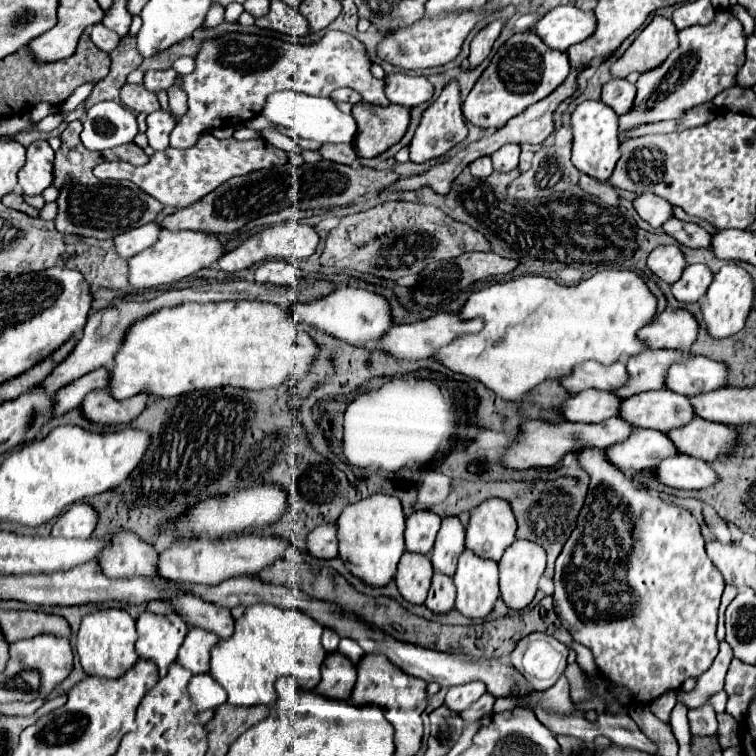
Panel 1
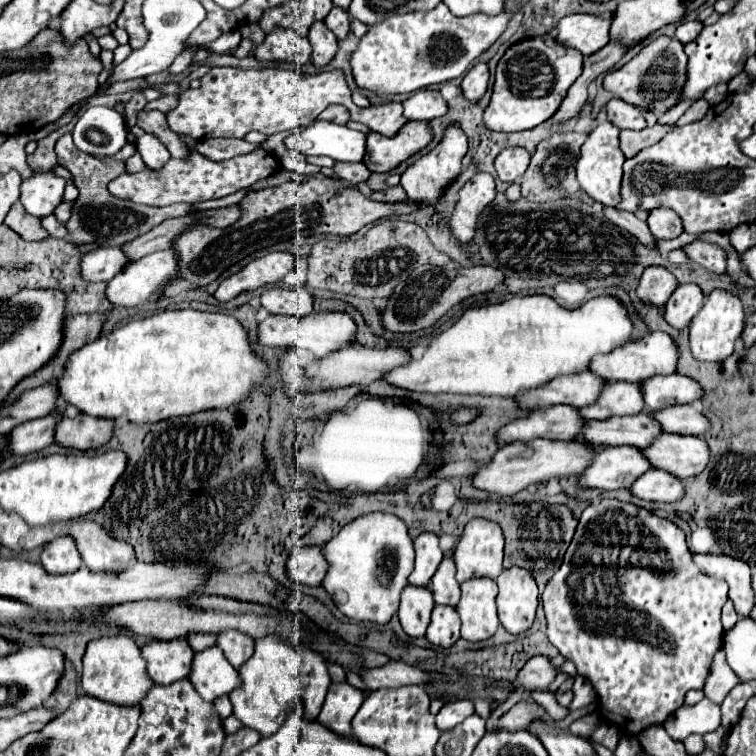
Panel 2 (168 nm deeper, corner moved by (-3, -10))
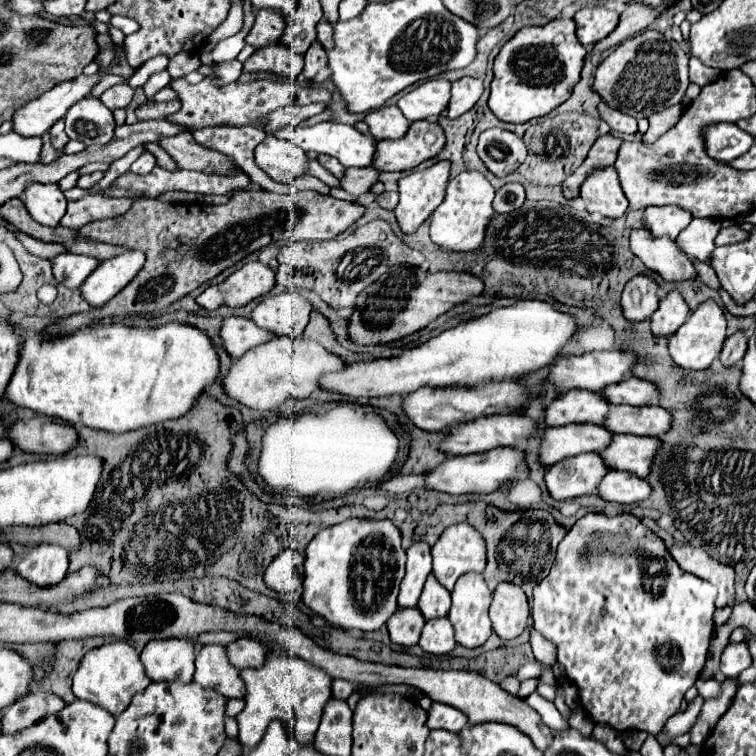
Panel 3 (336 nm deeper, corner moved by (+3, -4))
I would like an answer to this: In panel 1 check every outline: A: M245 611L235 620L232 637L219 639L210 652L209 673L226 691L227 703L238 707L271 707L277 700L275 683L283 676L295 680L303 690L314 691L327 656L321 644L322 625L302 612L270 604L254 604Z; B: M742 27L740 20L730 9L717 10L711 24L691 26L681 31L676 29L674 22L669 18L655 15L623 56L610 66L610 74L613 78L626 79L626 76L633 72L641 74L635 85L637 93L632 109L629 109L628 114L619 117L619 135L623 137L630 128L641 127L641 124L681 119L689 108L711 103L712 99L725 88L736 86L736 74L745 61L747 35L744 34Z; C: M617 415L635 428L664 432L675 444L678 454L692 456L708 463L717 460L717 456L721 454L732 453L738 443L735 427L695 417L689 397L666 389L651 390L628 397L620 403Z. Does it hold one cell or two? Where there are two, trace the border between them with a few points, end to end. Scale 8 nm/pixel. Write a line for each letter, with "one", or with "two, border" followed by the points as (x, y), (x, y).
A: one
B: two, border (679, 31), (677, 33), (678, 44), (667, 58), (656, 67), (645, 71), (641, 75)
C: two, border (695, 417), (682, 426), (674, 427), (665, 433)

